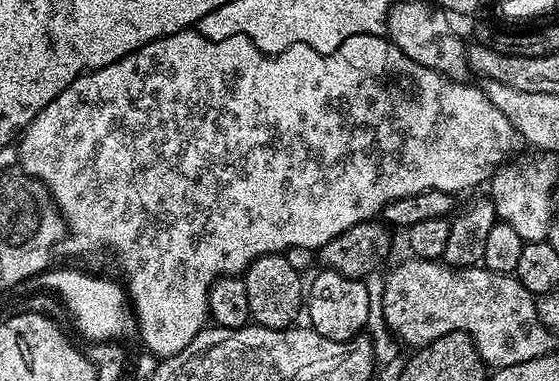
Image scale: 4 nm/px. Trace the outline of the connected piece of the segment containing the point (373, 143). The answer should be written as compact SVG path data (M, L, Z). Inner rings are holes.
M189 28L174 32L165 38L155 38L153 42L147 42L142 48L138 48L133 54L127 54L125 58L114 64L106 64L97 70L88 71L87 74L79 74L68 87L62 92L58 92L58 96L54 96L54 100L50 100L50 104L46 104L46 108L42 108L42 112L38 112L38 116L34 116L34 120L28 126L24 127L18 138L18 166L31 178L40 181L56 201L56 207L60 209L60 215L63 216L66 227L66 237L62 243L63 249L68 249L72 254L92 254L95 250L109 250L116 257L116 262L120 265L125 280L128 281L126 291L128 301L136 316L138 338L144 341L144 346L150 353L157 354L157 359L163 360L182 352L182 348L186 348L186 344L190 344L190 340L194 340L194 336L198 336L198 332L205 329L210 318L208 293L219 278L243 275L252 262L267 254L284 254L290 248L306 248L311 252L319 251L320 247L330 240L334 240L334 236L342 236L342 232L346 232L346 228L354 228L354 224L375 219L383 211L384 206L396 198L414 196L418 192L427 190L441 190L447 194L455 195L456 190L468 190L471 186L478 185L479 182L487 183L497 167L513 153L512 145L518 142L518 135L516 129L510 124L510 120L506 120L506 116L502 116L502 112L498 112L498 108L494 108L494 104L490 104L483 89L479 85L477 87L471 86L470 83L471 81L468 80L449 78L447 74L440 74L436 70L431 70L410 60L410 56L406 56L406 52L402 52L395 44L389 42L387 37L379 34L350 36L350 40L346 40L338 49L329 54L314 52L314 48L301 42L277 54L263 54L250 39L241 34L226 36L226 40L215 42L202 36L199 29Z

